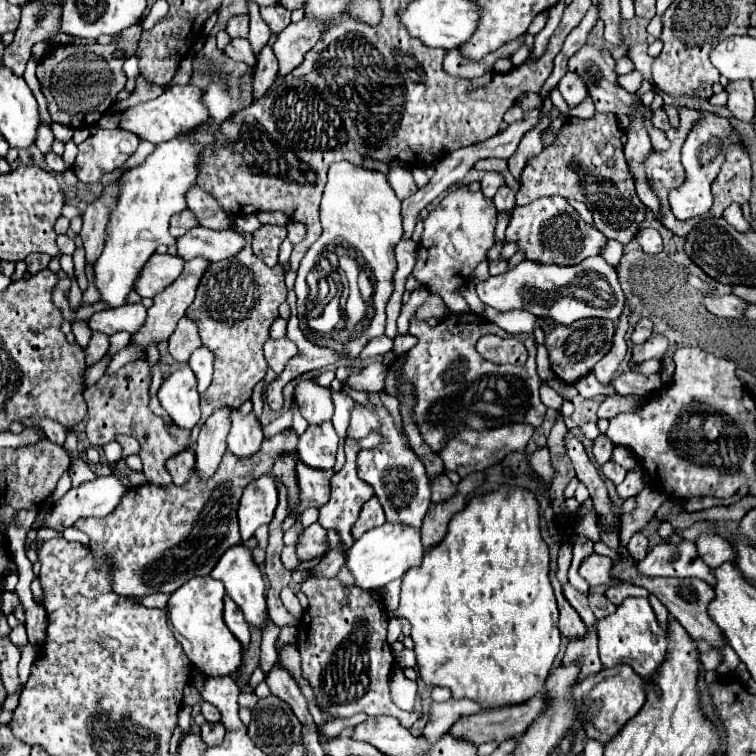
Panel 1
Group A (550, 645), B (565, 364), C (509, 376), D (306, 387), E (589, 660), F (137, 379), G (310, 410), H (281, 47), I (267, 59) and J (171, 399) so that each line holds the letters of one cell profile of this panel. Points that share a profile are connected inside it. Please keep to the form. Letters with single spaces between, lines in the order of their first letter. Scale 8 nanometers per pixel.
A
B
C
D G
E
F
H
I
J

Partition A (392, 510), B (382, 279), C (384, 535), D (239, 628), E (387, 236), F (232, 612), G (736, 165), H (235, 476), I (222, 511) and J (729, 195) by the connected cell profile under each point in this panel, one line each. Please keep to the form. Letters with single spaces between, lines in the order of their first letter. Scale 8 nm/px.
A
B E
C
D F
G J
H I

